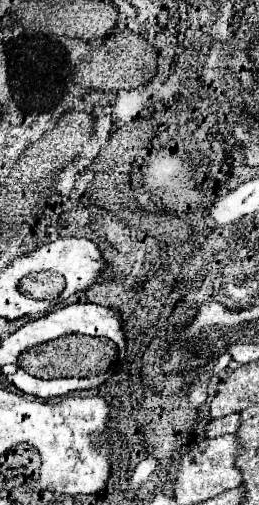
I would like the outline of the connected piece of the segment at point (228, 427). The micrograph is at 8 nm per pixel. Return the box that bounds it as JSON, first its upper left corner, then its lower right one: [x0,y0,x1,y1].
[203,413,239,439]

